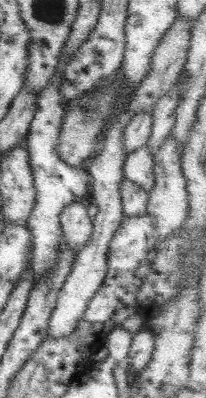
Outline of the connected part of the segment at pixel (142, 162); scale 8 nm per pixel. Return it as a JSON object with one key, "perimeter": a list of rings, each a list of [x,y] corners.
{"perimeter":[[[149,145],[126,155],[125,163],[123,163],[123,174],[145,191],[149,192],[151,190],[155,178],[154,158]]]}

